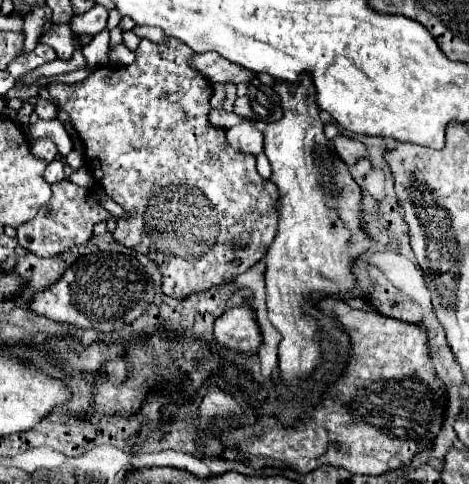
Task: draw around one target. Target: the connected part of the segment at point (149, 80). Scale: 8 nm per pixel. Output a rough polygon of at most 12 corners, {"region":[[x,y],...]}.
{"region":[[169,36],[49,84],[185,300],[277,232],[277,188],[211,126]]}

